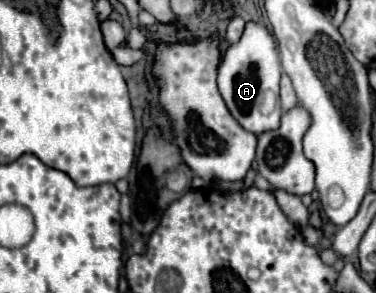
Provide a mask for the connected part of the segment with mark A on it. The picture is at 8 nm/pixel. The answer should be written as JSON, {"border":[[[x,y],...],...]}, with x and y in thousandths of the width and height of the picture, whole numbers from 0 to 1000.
{"border":[[[660,68],[633,143],[612,150],[590,184],[580,225],[580,307],[633,423],[670,451],[697,457],[707,444],[734,444],[745,430],[750,369],[739,348],[739,280],[745,280],[745,198],[729,123],[702,82]]]}

